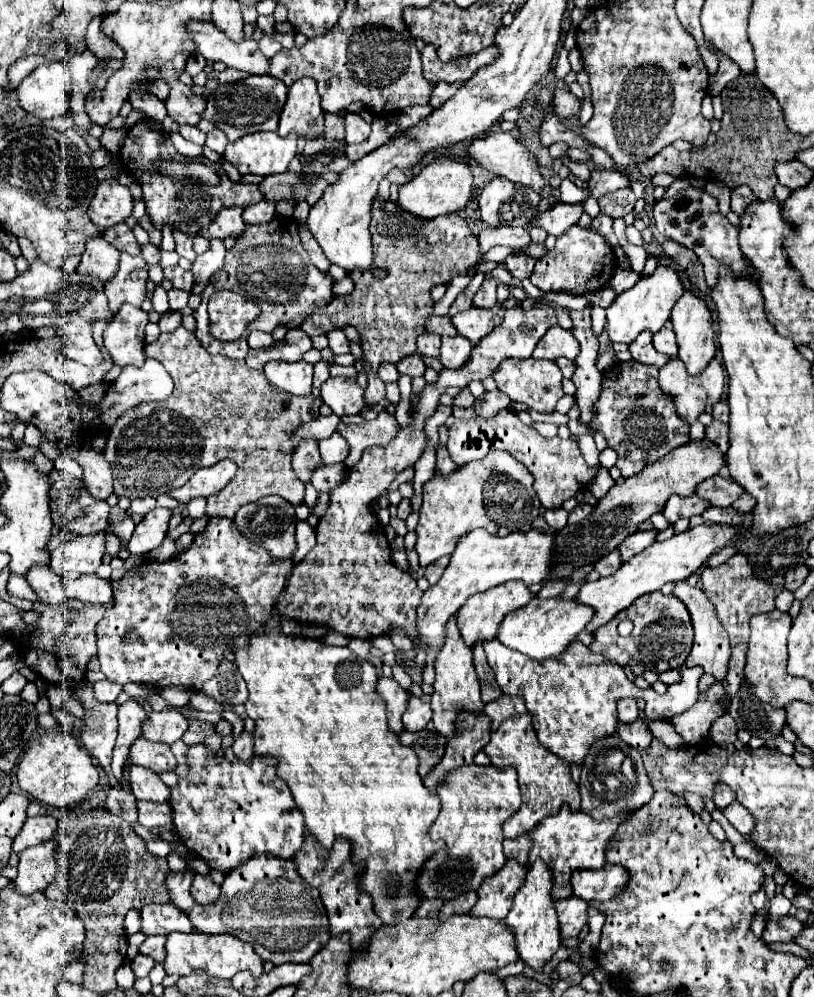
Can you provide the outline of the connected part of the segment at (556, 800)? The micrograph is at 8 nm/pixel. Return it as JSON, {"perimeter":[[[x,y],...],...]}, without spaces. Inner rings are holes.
{"perimeter":[[[529,713],[503,721],[501,727],[491,733],[491,741],[487,743],[487,747],[483,751],[489,755],[489,759],[495,767],[499,767],[499,769],[515,767],[519,773],[523,805],[513,817],[507,819],[507,823],[503,823],[505,839],[517,839],[519,835],[525,835],[535,825],[539,825],[539,821],[543,819],[543,813],[557,813],[561,809],[561,805],[569,805],[569,807],[573,807],[573,811],[579,809],[579,789],[571,781],[569,763],[559,759],[557,755],[549,753],[537,741],[537,733],[533,729],[533,717]]]}

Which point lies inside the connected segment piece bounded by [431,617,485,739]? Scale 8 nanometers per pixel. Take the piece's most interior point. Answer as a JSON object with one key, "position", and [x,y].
{"position":[456,688]}

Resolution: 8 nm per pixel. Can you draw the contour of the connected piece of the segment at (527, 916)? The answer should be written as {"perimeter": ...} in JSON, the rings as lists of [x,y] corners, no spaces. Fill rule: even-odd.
{"perimeter":[[[535,861],[531,865],[531,869],[527,871],[527,879],[525,879],[523,887],[515,895],[513,909],[505,917],[507,929],[515,935],[515,947],[517,947],[519,959],[527,967],[535,969],[537,973],[543,971],[547,961],[555,955],[555,951],[561,945],[559,921],[557,921],[557,913],[555,913],[555,903],[551,899],[551,887],[553,887],[553,875],[551,875],[549,867],[543,861]]]}

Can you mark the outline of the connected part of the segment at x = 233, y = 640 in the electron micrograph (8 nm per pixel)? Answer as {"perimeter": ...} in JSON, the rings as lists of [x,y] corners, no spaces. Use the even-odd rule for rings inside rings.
{"perimeter":[[[211,517],[209,525],[203,533],[195,535],[195,541],[191,545],[189,551],[175,555],[171,561],[165,563],[157,563],[157,561],[145,561],[139,567],[129,569],[121,581],[113,583],[113,593],[115,593],[115,603],[113,607],[105,613],[105,617],[99,621],[97,625],[97,645],[99,645],[99,663],[101,663],[101,671],[109,681],[115,683],[145,683],[145,685],[155,685],[155,687],[169,687],[169,685],[181,685],[181,687],[189,687],[189,689],[201,689],[201,685],[205,681],[209,681],[209,677],[215,675],[217,665],[223,661],[223,655],[227,649],[237,649],[237,647],[247,647],[249,645],[249,637],[251,633],[259,631],[273,613],[273,605],[277,603],[277,597],[283,593],[289,573],[293,569],[293,563],[289,559],[277,559],[271,557],[269,551],[261,549],[259,545],[253,545],[253,541],[249,541],[247,537],[241,537],[241,531],[237,529],[237,525],[233,525],[233,521],[229,519],[219,519],[219,517]]]}

